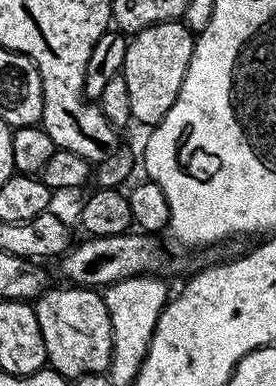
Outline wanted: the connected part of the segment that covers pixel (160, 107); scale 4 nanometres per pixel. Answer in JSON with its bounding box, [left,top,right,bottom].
[124,20,194,127]

